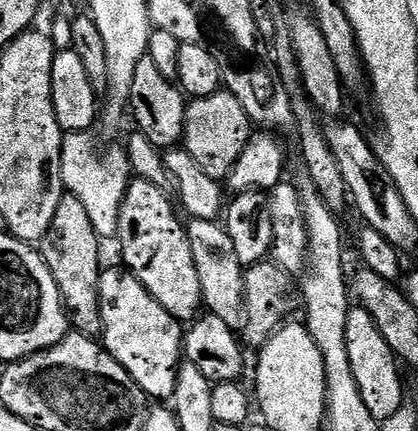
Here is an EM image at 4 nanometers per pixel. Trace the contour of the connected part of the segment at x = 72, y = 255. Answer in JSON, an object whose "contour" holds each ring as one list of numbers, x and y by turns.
{"contour":[[69,193,63,194,60,205,56,205,56,217,52,217,52,225,48,225,48,233,44,233,42,238,40,254,44,265,48,265,48,273,52,273,52,281,56,281,56,289,62,298,62,307,66,311,69,326,77,334,87,335,93,340,97,340,102,333,102,310,100,309,100,277,104,270,102,245,104,245,103,240,98,237,83,202]]}

